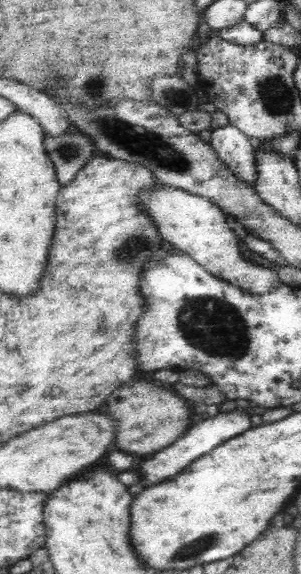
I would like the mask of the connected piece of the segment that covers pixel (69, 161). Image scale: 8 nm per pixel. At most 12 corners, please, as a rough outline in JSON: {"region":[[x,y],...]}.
{"region":[[72,131],[46,149],[62,185],[67,185],[95,146]]}

